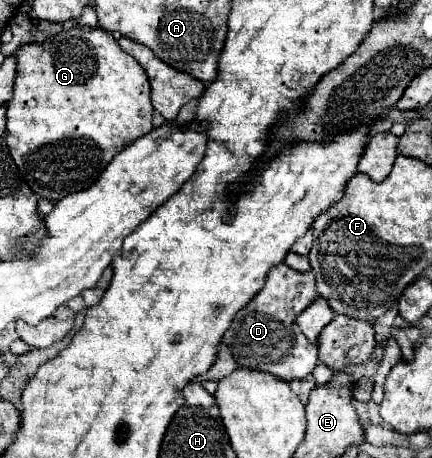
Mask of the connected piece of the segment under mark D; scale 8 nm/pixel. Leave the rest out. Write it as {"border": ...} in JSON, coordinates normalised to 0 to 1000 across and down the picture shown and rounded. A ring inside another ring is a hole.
{"border":[[[660,572],[623,590],[613,624],[595,638],[581,659],[549,681],[530,725],[516,734],[516,751],[544,777],[553,803],[623,812],[650,830],[706,825],[725,812],[738,790],[734,755],[715,751],[706,729],[688,712],[688,690],[738,651],[725,594],[688,594]]]}

